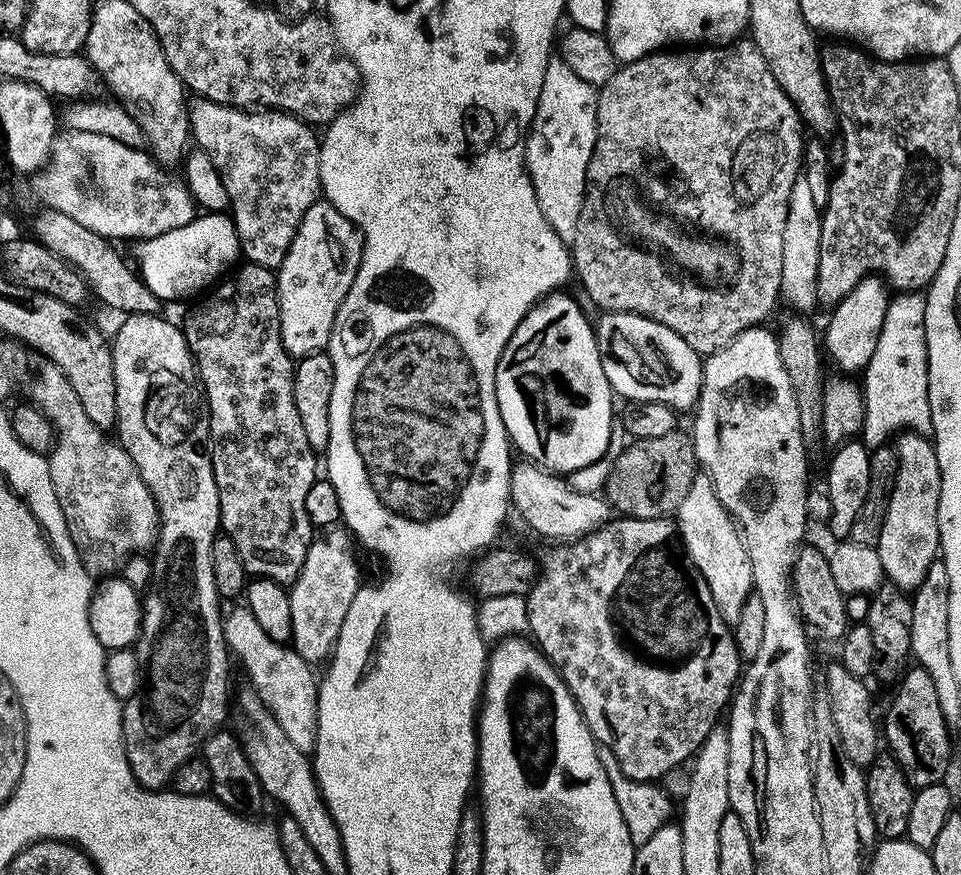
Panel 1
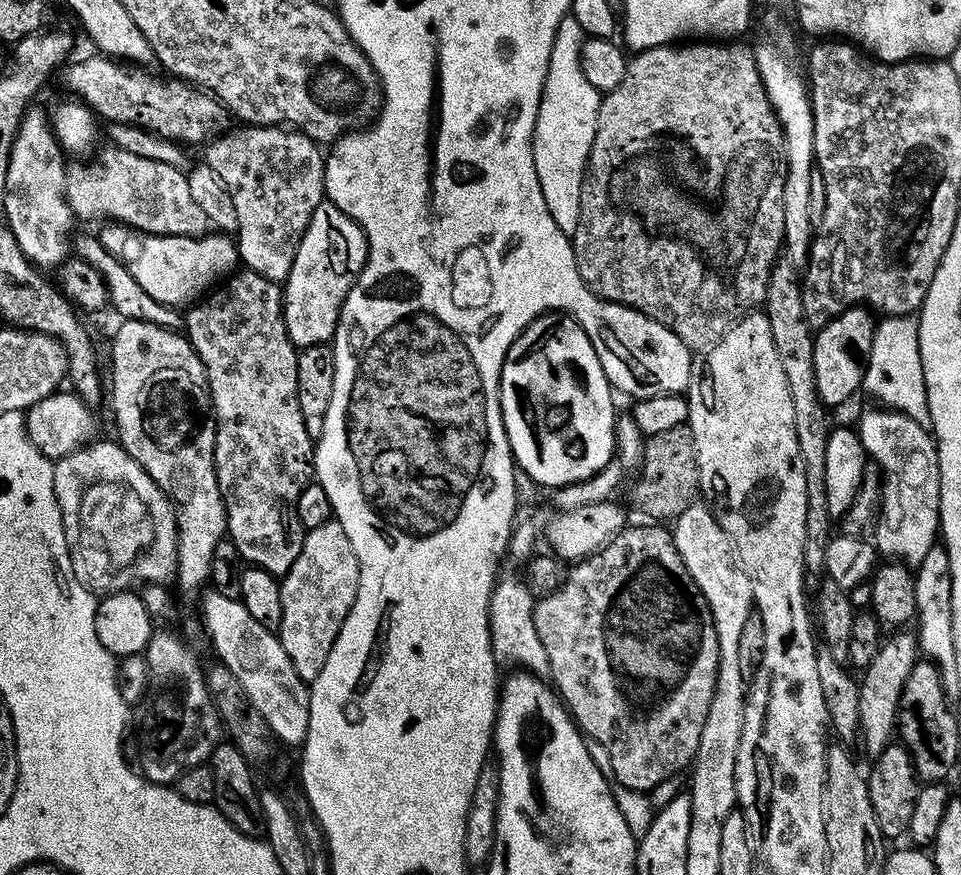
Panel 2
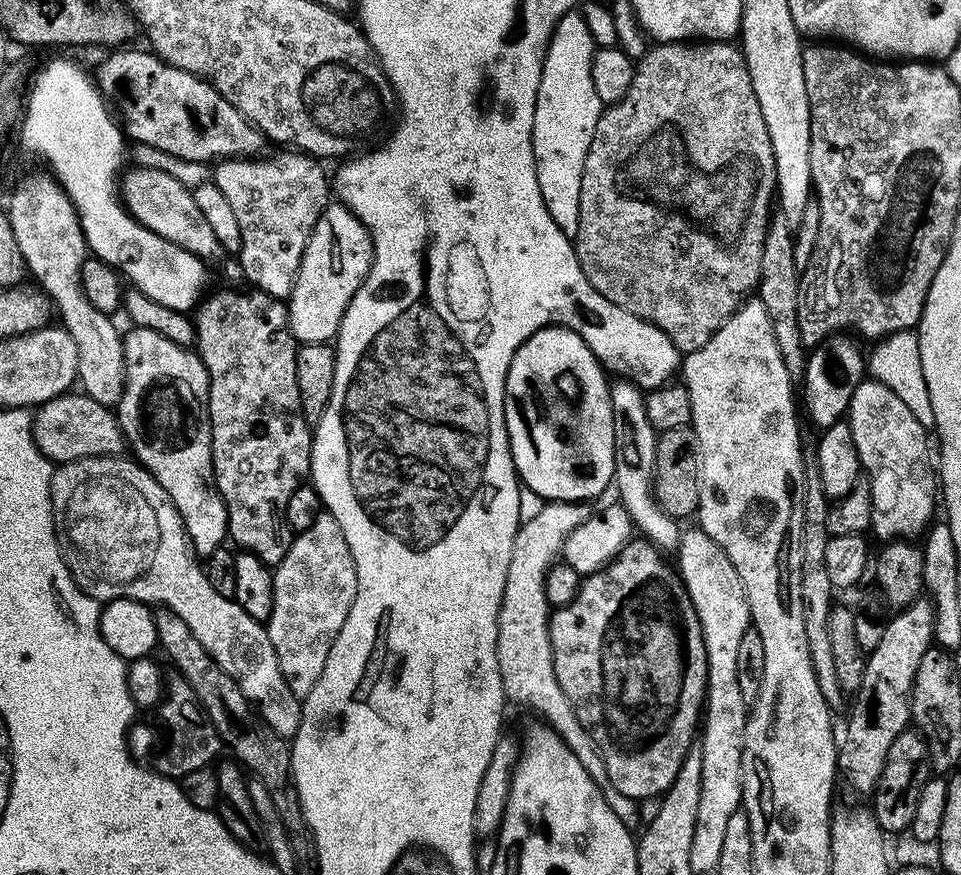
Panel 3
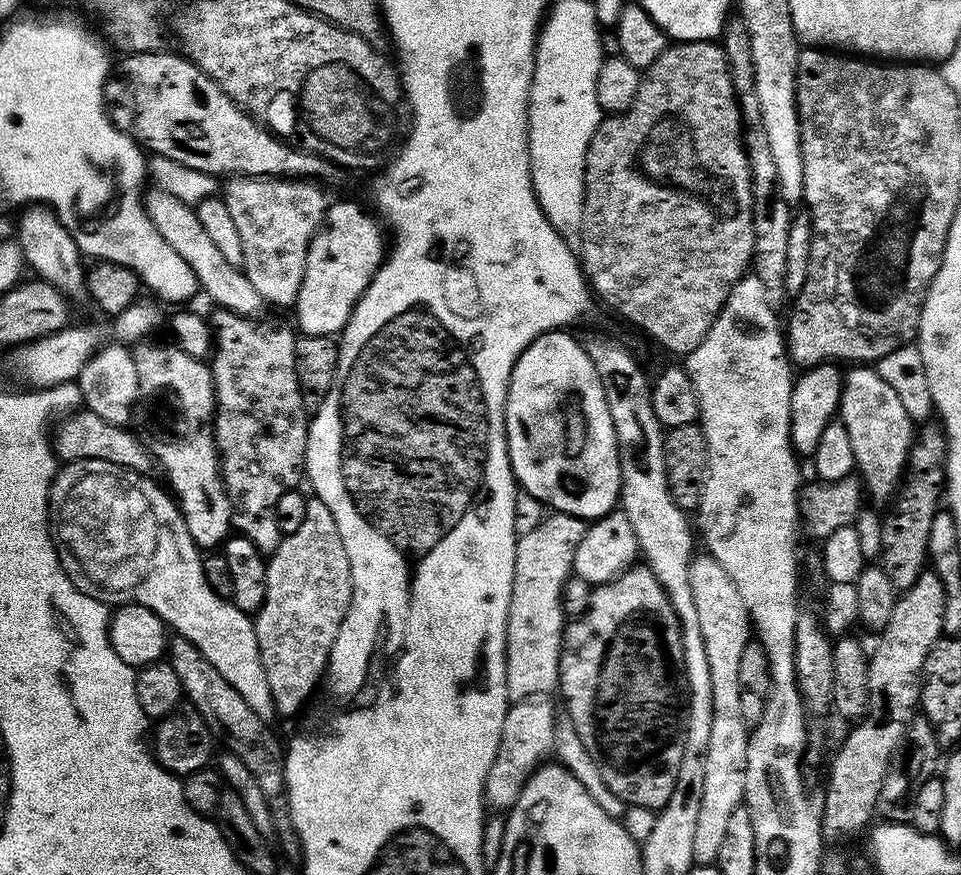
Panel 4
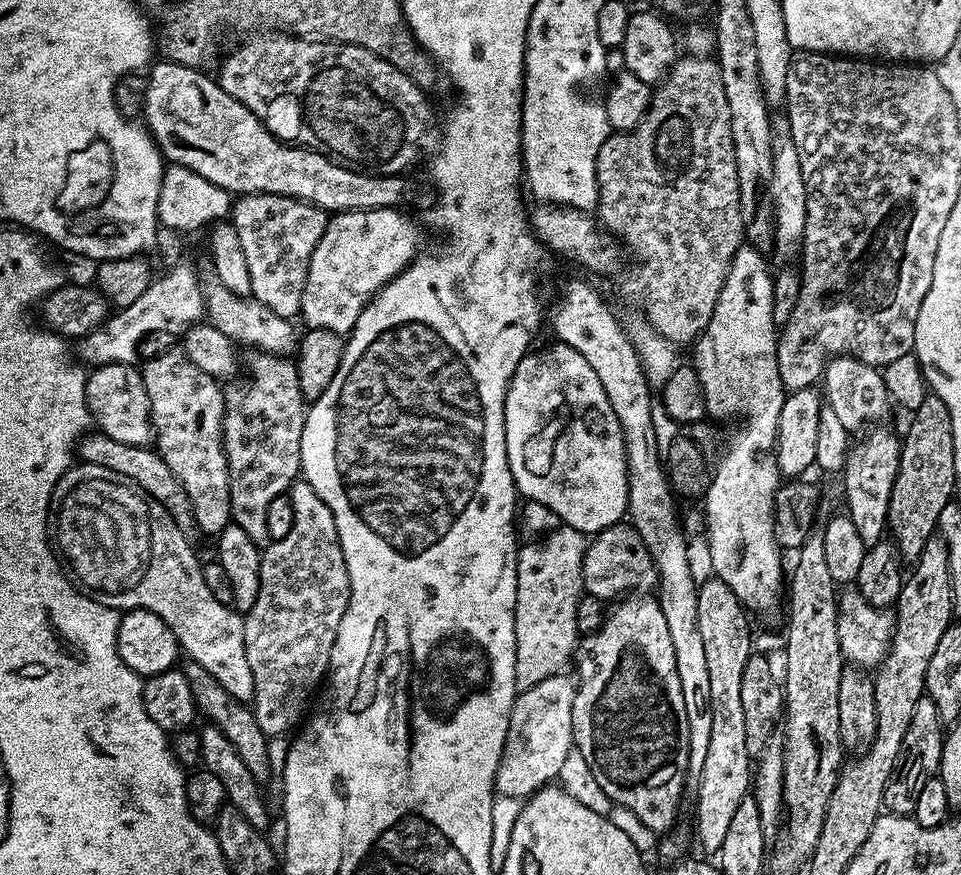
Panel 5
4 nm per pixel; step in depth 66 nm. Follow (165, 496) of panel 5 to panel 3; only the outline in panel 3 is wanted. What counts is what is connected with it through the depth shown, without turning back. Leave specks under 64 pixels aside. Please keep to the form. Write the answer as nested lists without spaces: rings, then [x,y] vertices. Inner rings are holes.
[[[76,390],[50,398],[35,409],[32,437],[40,453],[56,466],[91,456],[119,456],[126,448],[117,413],[109,405],[94,402],[94,398]]]

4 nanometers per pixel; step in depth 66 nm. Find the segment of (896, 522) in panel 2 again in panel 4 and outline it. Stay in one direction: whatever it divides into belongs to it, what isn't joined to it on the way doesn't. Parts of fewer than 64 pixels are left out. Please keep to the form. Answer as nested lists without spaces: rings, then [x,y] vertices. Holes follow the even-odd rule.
[[[852,366],[844,372],[844,385],[840,395],[840,411],[838,418],[846,426],[846,434],[850,434],[850,446],[854,446],[856,468],[863,487],[876,500],[891,501],[897,495],[902,477],[908,466],[908,455],[914,439],[914,421],[906,414],[898,394],[882,378],[872,366]]]

